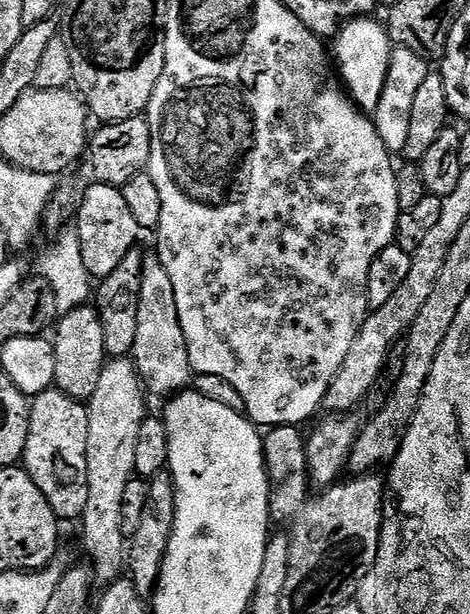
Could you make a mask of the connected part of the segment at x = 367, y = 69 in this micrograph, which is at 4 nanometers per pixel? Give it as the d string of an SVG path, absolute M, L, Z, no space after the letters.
M375 19L348 21L333 41L335 44L335 49L333 45L333 57L337 62L338 76L351 100L368 115L374 114L381 99L393 48L393 42L388 37L386 28L380 22L378 25L377 22L371 20Z

